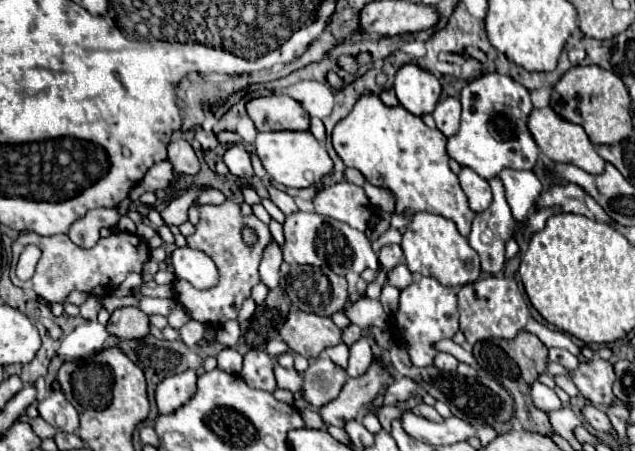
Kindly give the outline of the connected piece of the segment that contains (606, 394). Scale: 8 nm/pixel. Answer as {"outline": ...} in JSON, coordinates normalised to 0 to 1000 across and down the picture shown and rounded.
{"outline":[[[932,794],[926,803],[913,803],[907,820],[894,825],[894,838],[907,851],[913,874],[935,900],[957,905],[970,891],[970,878],[964,869],[970,829],[957,798]]]}

